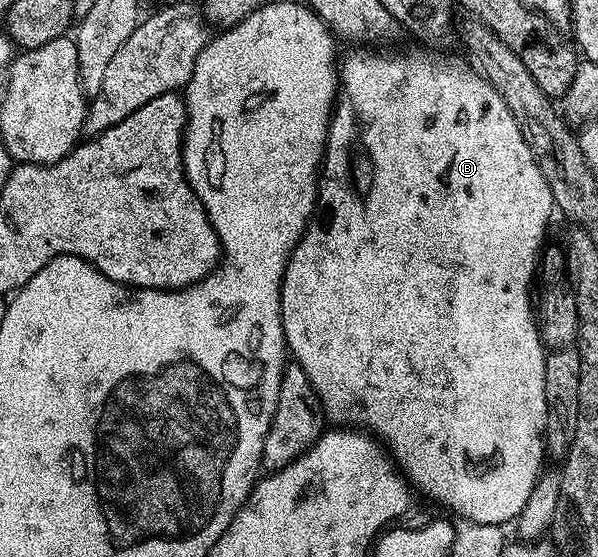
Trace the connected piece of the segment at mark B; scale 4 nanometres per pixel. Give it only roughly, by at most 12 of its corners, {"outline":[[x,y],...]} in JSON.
{"outline":[[439,49],[338,64],[290,358],[518,520],[555,207]]}

